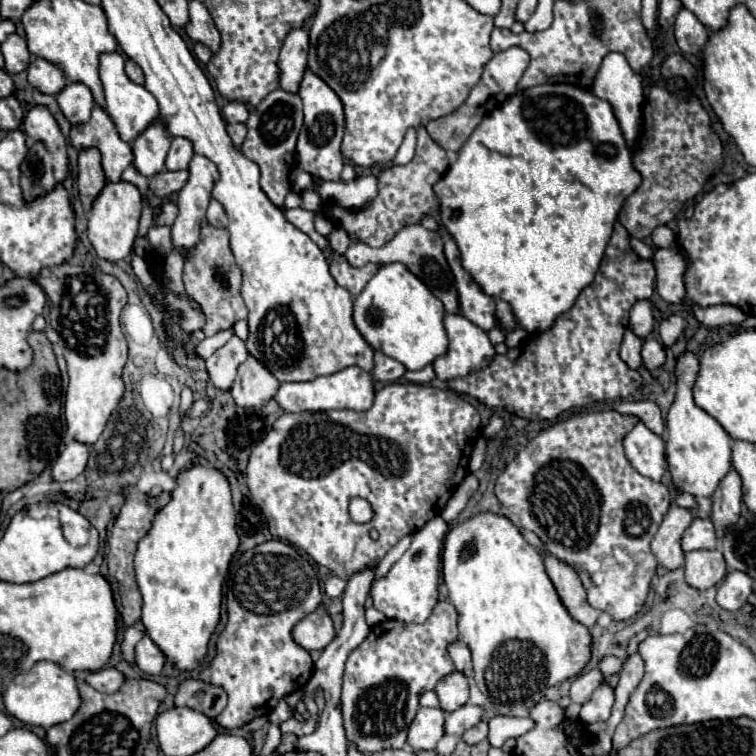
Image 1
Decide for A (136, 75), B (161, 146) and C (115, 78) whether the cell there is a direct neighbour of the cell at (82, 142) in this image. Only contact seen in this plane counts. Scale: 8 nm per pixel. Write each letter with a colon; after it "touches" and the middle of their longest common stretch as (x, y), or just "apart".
A: apart
B: touches (132, 151)
C: touches (115, 126)

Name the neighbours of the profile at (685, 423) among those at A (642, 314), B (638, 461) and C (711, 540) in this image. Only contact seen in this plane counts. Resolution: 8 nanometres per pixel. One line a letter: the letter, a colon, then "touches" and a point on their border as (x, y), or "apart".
A: apart
B: touches (664, 450)
C: touches (701, 517)

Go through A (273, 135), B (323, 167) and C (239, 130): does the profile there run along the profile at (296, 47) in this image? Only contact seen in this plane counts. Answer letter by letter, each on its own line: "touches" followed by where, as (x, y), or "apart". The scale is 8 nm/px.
A: touches (288, 90)
B: touches (301, 80)
C: apart

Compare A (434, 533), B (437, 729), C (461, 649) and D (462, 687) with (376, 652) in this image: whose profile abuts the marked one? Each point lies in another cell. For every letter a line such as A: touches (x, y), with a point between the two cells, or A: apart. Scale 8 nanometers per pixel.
A: touches (414, 622)
B: touches (409, 726)
C: touches (448, 653)
D: touches (441, 678)

